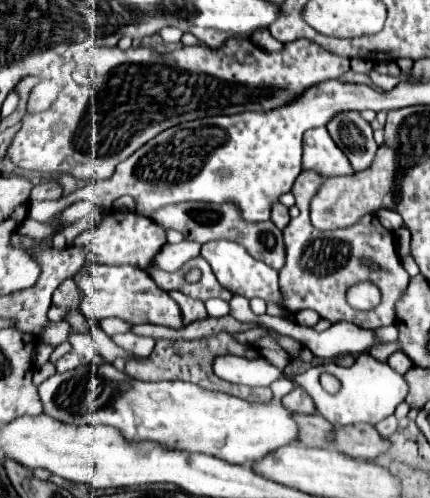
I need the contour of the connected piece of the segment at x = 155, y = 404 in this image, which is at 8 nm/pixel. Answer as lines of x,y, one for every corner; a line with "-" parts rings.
80,364
78,368
54,374
42,382
42,406
44,414
66,424
104,424
114,426
126,436
126,440
150,440
164,448
182,448
188,452
202,452
218,456
234,464
250,464
262,456
274,452
280,446
296,442
298,426
292,418
292,412
282,406
280,398
274,396
268,404
254,404
242,398
234,398
222,392
206,392
190,382
144,382
130,380
124,370
116,370
112,364

